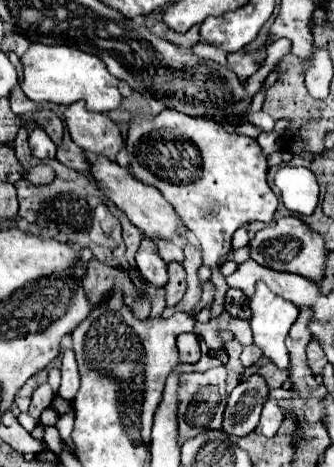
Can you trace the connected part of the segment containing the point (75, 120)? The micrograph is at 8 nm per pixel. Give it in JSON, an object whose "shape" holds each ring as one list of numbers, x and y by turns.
{"shape":[[78,101,68,105,64,121,72,141,78,147,116,161,118,151,124,147,124,139,118,125,108,115,92,113,82,101]]}

